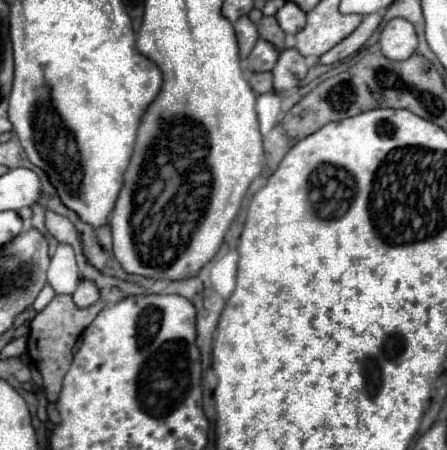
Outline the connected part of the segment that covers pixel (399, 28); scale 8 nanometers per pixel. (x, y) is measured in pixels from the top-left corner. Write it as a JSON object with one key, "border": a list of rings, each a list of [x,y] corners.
{"border":[[[393,18],[381,30],[379,46],[389,60],[407,60],[417,50],[417,34],[411,22],[403,18]]]}

